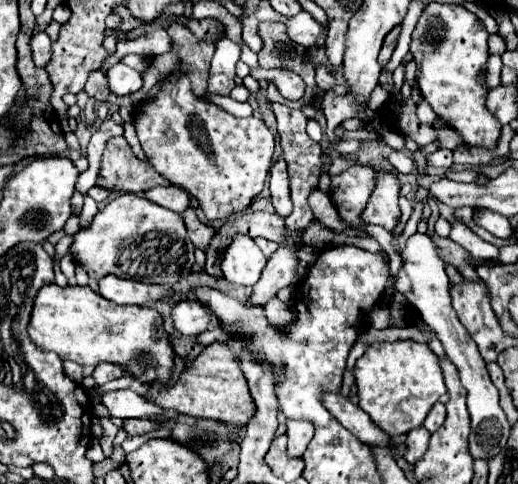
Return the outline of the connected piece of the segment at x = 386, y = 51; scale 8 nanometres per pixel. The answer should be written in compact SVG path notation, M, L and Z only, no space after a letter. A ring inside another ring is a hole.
M395 27L395 29L391 29L391 31L389 31L389 35L385 37L383 47L381 47L381 53L379 53L379 65L381 65L381 67L391 59L393 51L395 51L395 45L397 45L399 31L401 31L401 27Z

